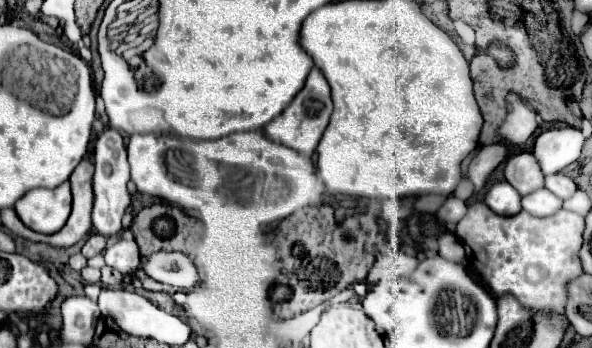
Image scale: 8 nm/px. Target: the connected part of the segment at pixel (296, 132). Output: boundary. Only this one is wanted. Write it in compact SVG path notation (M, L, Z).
M314 66L312 72L308 74L308 80L304 84L304 88L296 94L296 98L292 100L292 104L278 116L274 118L266 128L266 136L272 138L272 140L278 140L282 142L284 146L288 148L294 148L298 152L304 152L308 156L314 154L326 126L328 126L328 120L330 120L330 114L332 114L332 96L330 96L330 86L324 78L322 72L318 72L318 68Z

